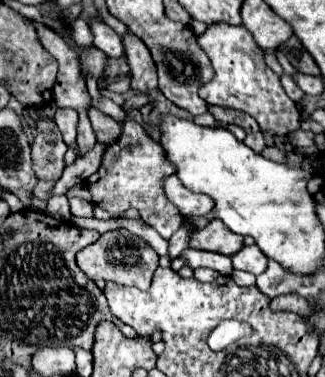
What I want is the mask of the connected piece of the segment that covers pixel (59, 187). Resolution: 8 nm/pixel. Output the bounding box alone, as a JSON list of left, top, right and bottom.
[53,142,105,194]

